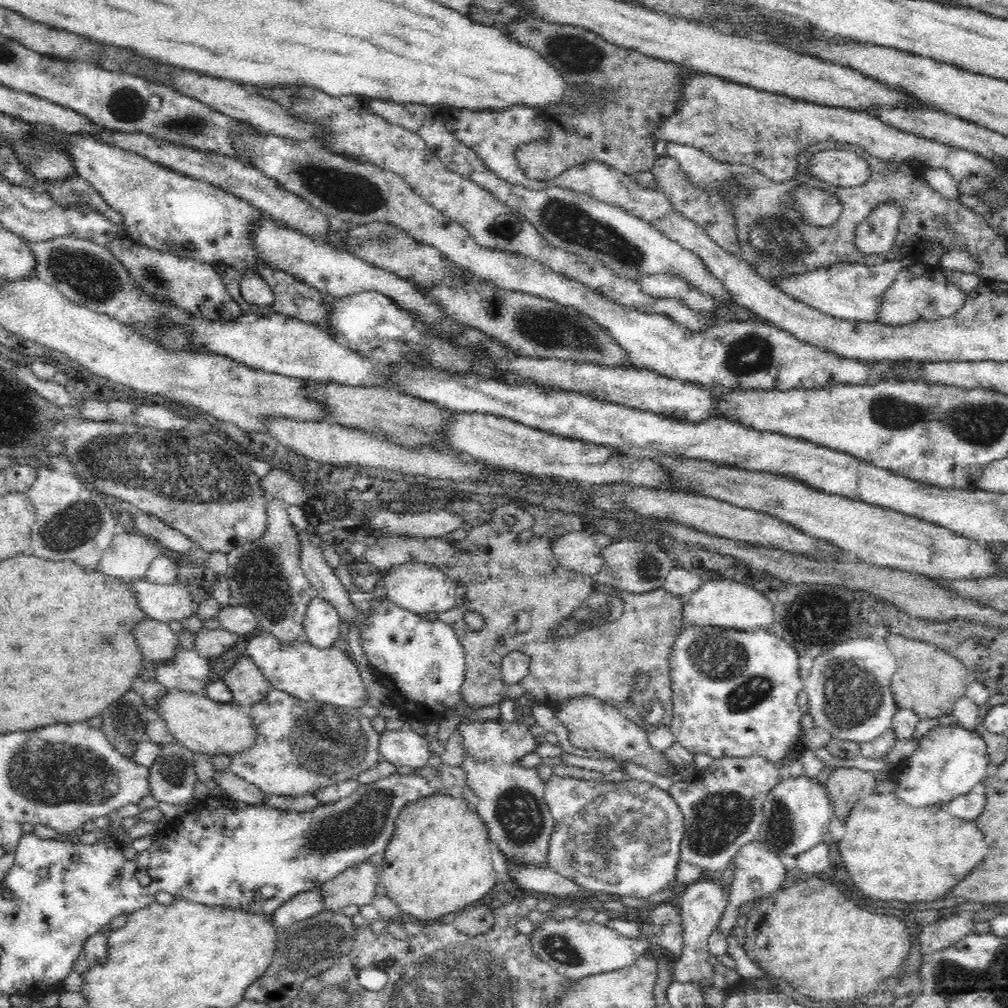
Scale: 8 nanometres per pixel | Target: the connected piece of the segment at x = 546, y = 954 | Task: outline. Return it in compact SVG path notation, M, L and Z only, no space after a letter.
M575 916L562 920L547 918L534 930L532 946L544 962L572 982L626 968L650 947L645 937L631 939L605 927L601 919L584 923Z

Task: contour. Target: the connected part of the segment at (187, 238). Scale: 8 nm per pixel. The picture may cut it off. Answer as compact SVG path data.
M36 125L36 127L47 131L49 136L65 140L65 148L69 150L69 154L74 159L80 177L88 181L116 212L122 214L124 230L134 242L154 250L168 251L188 260L194 259L214 266L224 263L234 267L240 271L240 290L246 301L254 305L273 304L275 295L272 287L257 272L260 264L269 264L265 264L263 258L257 254L257 244L253 241L253 236L263 220L272 219L269 215L218 186L197 178L180 175L162 164L156 164L118 146L100 142L90 135L67 135L46 126Z

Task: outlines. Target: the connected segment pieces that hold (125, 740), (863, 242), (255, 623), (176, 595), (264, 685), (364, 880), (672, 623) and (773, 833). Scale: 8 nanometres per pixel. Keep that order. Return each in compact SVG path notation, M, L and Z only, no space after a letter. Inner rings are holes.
M129 690L112 706L102 713L101 729L116 750L124 757L135 761L138 744L150 741L146 734L148 721L159 720L143 697L136 691Z
M896 203L877 206L855 230L856 249L865 255L890 252L896 246L900 214L902 209Z
M222 606L215 620L224 630L235 632L240 636L247 637L260 631L259 620L247 606Z
M140 578L132 580L131 586L141 609L158 622L182 622L197 613L198 604L179 582L161 585Z
M245 655L237 659L222 679L233 692L232 702L245 708L260 702L273 688L260 667Z
M370 862L344 870L320 887L326 904L325 911L342 911L351 904L356 907L372 904L378 895L376 885L381 881L381 876L380 865L375 866Z
M505 502L498 505L491 520L467 531L468 536L462 542L454 542L444 537L380 535L375 544L368 544L363 556L365 562L372 565L378 574L388 572L400 563L414 561L429 563L454 580L462 578L462 584L466 584L465 588L468 590L460 607L464 611L478 611L485 622L478 632L456 630L465 653L465 678L460 695L471 710L498 704L504 698L516 701L522 695L530 695L534 697L534 702L545 704L552 710L563 702L578 697L594 697L600 702L615 706L624 717L634 721L647 732L654 732L664 725L670 726L673 719L674 696L671 681L672 652L674 643L684 627L682 608L685 599L674 596L665 588L634 594L614 586L598 584L593 576L564 568L554 556L551 538L543 537L531 542L518 540L518 534L531 529L536 519L523 504ZM506 516L514 517L515 523L508 525L504 520ZM520 612L527 612L532 620L528 630L524 632L516 626ZM512 651L528 655L531 664L527 675L519 683L508 685L502 680L500 664ZM637 674L646 674L650 679L648 688L640 692L635 689ZM654 700L661 702L663 714L660 723L650 724L644 721L644 716L650 712Z
M806 776L780 780L767 794L763 808L765 819L758 842L774 854L797 858L812 847L827 842L828 826L834 816L834 807L823 785Z

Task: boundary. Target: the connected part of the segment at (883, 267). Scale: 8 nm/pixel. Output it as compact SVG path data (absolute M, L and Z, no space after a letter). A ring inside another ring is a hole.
M910 259L886 261L876 266L860 263L836 263L799 275L782 277L777 286L797 301L804 302L824 314L845 321L879 322L883 294L890 288L902 268L915 264Z

